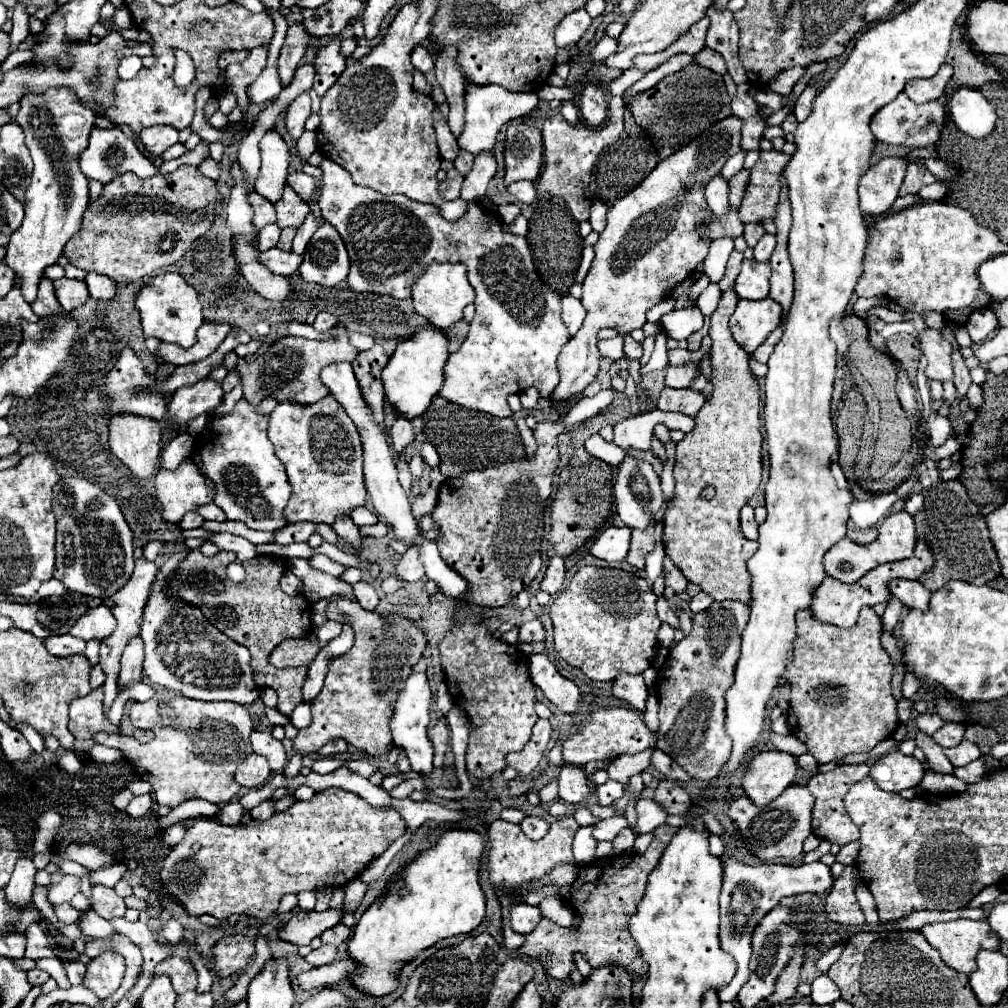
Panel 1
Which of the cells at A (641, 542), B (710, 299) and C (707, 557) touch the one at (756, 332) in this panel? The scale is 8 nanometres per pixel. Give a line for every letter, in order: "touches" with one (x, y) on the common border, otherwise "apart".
A: apart
B: apart
C: touches (731, 332)

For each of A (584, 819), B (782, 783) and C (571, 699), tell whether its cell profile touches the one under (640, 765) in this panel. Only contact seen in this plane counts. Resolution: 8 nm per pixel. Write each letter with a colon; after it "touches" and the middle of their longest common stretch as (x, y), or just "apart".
A: apart
B: apart
C: apart

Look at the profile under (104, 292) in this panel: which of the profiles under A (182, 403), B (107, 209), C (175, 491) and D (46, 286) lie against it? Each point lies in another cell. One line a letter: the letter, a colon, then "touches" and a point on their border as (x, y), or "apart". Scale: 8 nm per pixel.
A: apart
B: touches (103, 275)
C: apart
D: apart

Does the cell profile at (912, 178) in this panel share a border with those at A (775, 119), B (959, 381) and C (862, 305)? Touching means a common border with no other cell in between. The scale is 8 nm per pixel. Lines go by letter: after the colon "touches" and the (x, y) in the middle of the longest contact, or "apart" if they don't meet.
A: apart
B: apart
C: apart

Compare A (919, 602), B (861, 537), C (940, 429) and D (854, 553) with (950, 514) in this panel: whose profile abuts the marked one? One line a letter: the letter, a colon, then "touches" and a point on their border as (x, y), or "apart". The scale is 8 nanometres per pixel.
A: touches (924, 585)
B: apart
C: apart
D: touches (914, 527)

